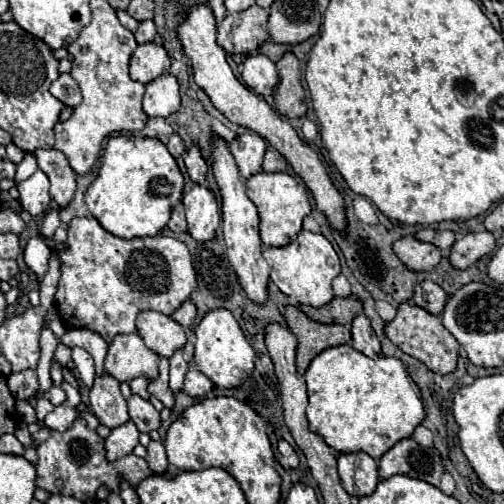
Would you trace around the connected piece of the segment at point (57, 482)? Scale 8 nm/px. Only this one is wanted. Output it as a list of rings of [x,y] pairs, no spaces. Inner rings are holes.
[[[77,419],[65,433],[51,431],[49,439],[41,445],[37,445],[37,487],[53,493],[53,495],[67,495],[75,497],[79,501],[85,501],[89,497],[95,497],[101,483],[109,487],[109,491],[119,493],[121,479],[127,479],[131,485],[139,485],[143,479],[147,479],[153,471],[149,469],[147,461],[137,455],[125,455],[121,461],[109,463],[105,461],[105,447],[103,439],[91,431],[85,421]]]

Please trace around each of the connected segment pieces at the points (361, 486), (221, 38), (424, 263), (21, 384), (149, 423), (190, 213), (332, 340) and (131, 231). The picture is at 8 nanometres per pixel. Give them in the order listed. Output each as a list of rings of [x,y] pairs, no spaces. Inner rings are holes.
[[[363,451],[339,455],[339,477],[345,491],[353,497],[371,495],[379,483],[379,467]]]
[[[253,5],[239,13],[229,13],[217,27],[217,43],[233,55],[255,53],[267,39],[269,11]]]
[[[413,235],[395,241],[393,251],[413,271],[431,271],[441,261],[441,249],[437,245],[419,241]]]
[[[33,369],[15,373],[9,377],[9,391],[13,393],[15,399],[29,399],[37,389],[39,389],[39,383],[37,383],[37,373]]]
[[[131,395],[131,397],[127,399],[127,405],[129,405],[131,421],[135,423],[135,427],[137,427],[139,431],[149,433],[149,431],[153,431],[153,429],[159,429],[161,419],[159,419],[159,415],[157,415],[157,409],[155,409],[149,401],[141,399],[139,395]]]
[[[193,185],[191,191],[183,195],[183,205],[189,235],[199,243],[211,241],[219,227],[219,205],[215,195],[201,185]]]
[[[287,305],[287,327],[297,335],[297,371],[303,375],[317,353],[323,349],[351,343],[351,331],[347,325],[323,325],[309,319],[301,309]]]
[[[117,135],[107,141],[97,179],[89,185],[85,201],[99,225],[115,237],[151,237],[169,221],[171,209],[183,195],[183,175],[167,147],[149,137]]]

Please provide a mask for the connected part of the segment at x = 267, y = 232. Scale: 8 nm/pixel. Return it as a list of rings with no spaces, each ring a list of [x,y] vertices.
[[[257,173],[247,179],[247,195],[257,205],[261,217],[261,241],[269,247],[285,247],[297,239],[303,219],[311,213],[309,195],[303,183],[287,173]]]

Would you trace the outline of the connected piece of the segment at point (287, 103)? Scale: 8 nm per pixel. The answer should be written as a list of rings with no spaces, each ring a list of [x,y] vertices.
[[[285,53],[277,61],[277,71],[279,71],[279,83],[273,91],[275,109],[283,117],[303,117],[307,113],[307,103],[301,85],[299,59],[293,53]]]

